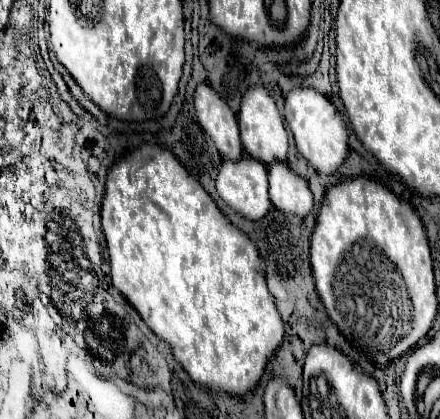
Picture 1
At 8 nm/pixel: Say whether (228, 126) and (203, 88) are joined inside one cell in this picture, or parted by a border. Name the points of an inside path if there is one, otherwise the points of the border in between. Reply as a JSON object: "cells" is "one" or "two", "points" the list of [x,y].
{"cells":"one","points":[[214,110]]}

